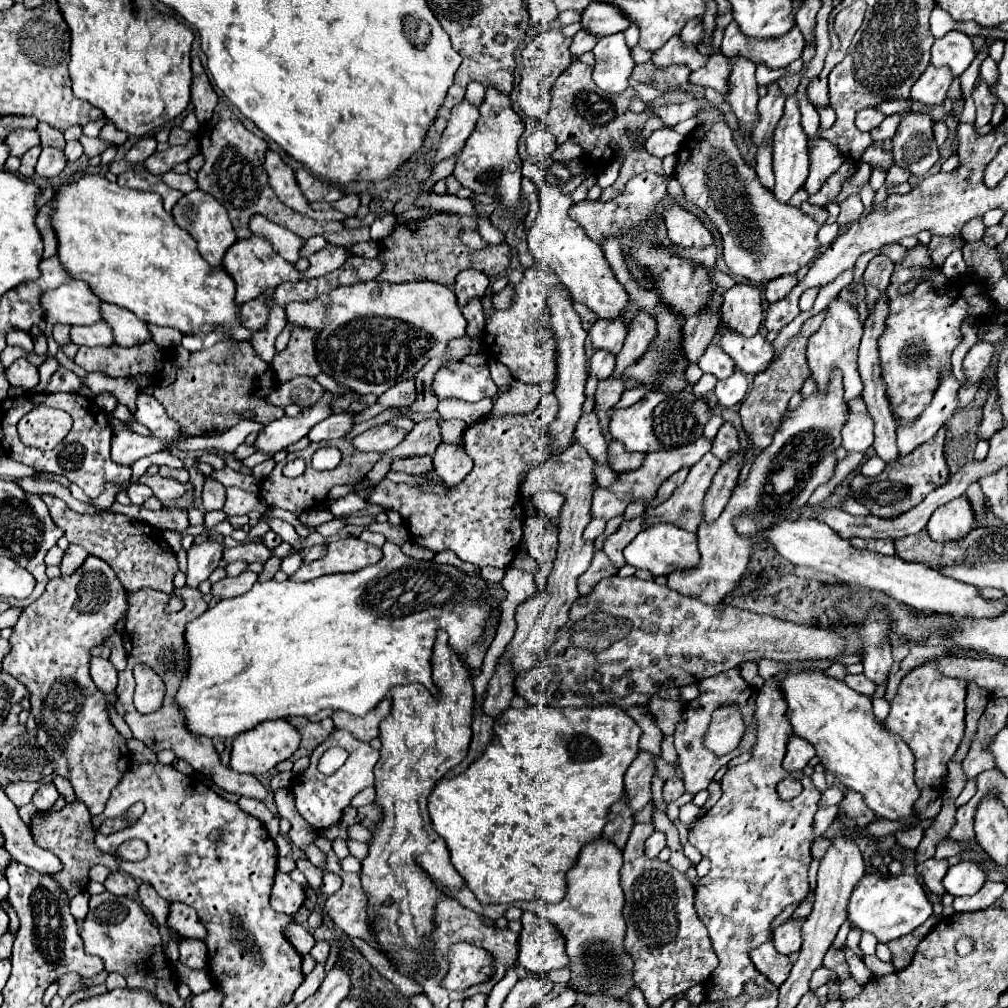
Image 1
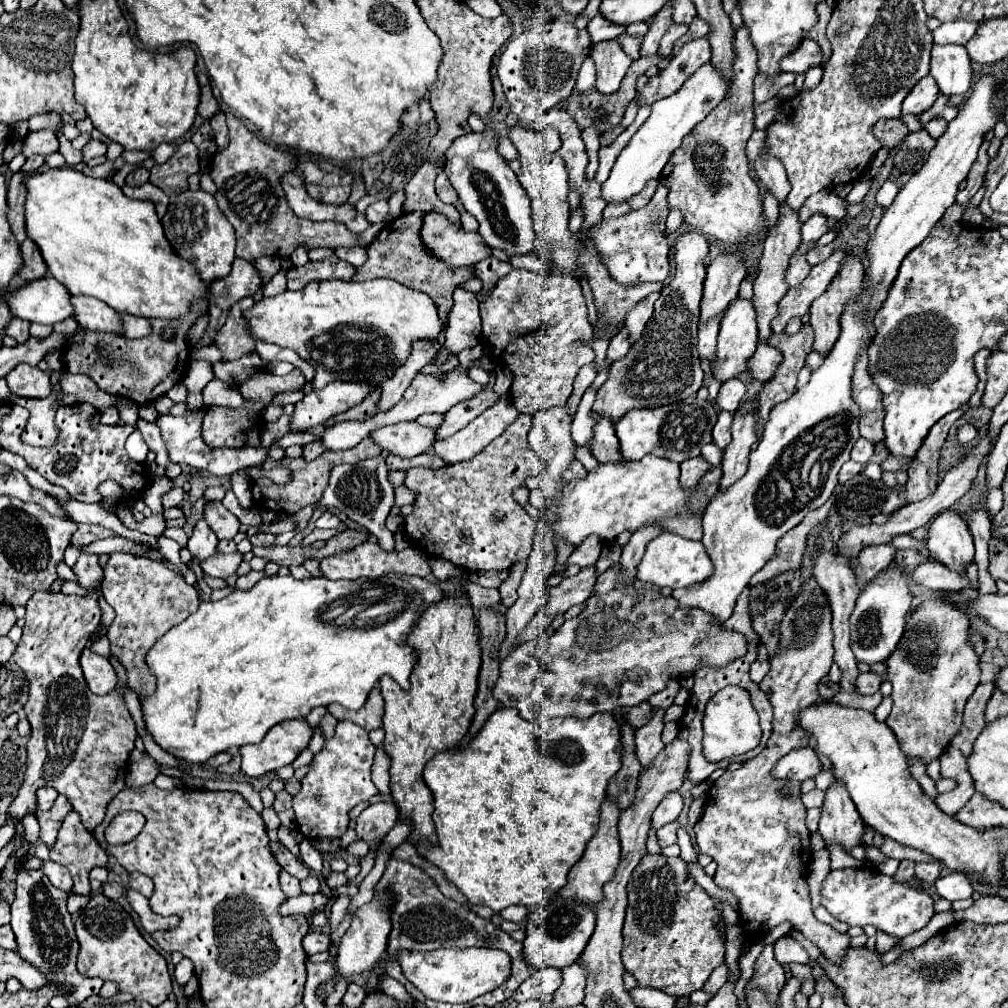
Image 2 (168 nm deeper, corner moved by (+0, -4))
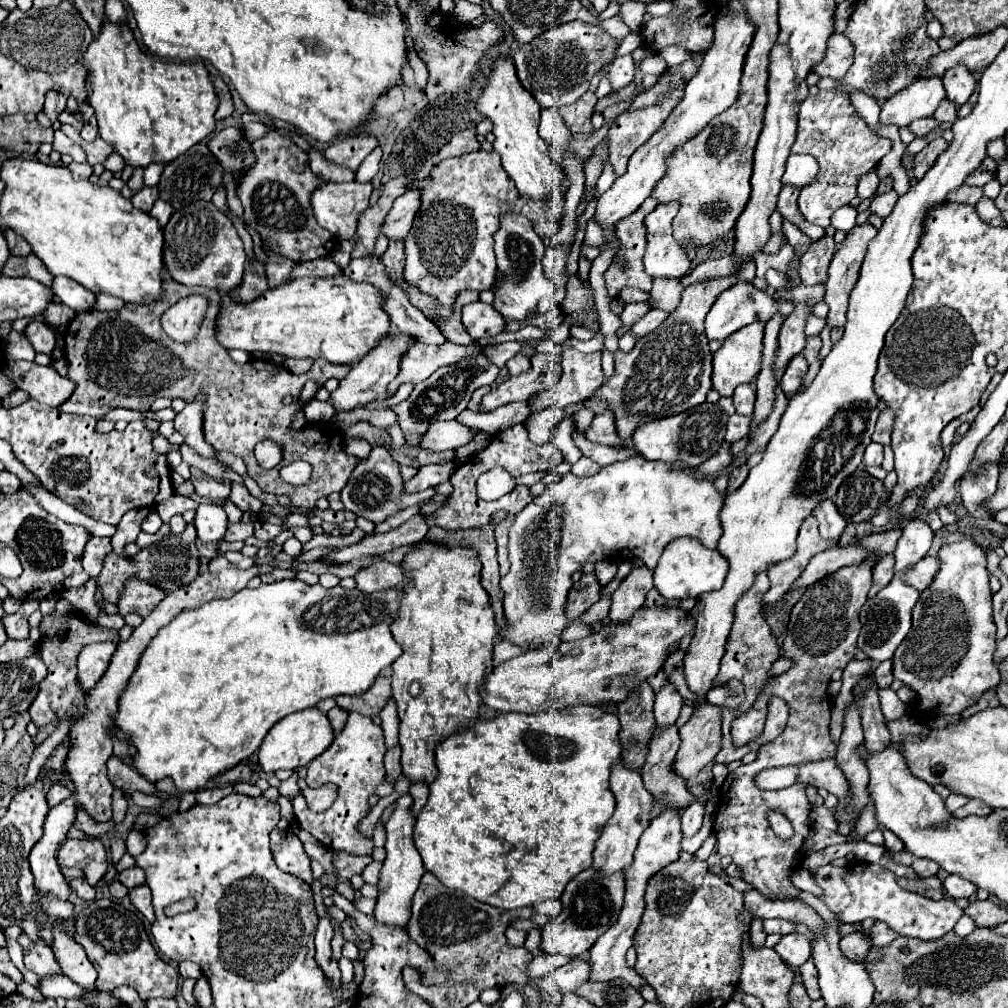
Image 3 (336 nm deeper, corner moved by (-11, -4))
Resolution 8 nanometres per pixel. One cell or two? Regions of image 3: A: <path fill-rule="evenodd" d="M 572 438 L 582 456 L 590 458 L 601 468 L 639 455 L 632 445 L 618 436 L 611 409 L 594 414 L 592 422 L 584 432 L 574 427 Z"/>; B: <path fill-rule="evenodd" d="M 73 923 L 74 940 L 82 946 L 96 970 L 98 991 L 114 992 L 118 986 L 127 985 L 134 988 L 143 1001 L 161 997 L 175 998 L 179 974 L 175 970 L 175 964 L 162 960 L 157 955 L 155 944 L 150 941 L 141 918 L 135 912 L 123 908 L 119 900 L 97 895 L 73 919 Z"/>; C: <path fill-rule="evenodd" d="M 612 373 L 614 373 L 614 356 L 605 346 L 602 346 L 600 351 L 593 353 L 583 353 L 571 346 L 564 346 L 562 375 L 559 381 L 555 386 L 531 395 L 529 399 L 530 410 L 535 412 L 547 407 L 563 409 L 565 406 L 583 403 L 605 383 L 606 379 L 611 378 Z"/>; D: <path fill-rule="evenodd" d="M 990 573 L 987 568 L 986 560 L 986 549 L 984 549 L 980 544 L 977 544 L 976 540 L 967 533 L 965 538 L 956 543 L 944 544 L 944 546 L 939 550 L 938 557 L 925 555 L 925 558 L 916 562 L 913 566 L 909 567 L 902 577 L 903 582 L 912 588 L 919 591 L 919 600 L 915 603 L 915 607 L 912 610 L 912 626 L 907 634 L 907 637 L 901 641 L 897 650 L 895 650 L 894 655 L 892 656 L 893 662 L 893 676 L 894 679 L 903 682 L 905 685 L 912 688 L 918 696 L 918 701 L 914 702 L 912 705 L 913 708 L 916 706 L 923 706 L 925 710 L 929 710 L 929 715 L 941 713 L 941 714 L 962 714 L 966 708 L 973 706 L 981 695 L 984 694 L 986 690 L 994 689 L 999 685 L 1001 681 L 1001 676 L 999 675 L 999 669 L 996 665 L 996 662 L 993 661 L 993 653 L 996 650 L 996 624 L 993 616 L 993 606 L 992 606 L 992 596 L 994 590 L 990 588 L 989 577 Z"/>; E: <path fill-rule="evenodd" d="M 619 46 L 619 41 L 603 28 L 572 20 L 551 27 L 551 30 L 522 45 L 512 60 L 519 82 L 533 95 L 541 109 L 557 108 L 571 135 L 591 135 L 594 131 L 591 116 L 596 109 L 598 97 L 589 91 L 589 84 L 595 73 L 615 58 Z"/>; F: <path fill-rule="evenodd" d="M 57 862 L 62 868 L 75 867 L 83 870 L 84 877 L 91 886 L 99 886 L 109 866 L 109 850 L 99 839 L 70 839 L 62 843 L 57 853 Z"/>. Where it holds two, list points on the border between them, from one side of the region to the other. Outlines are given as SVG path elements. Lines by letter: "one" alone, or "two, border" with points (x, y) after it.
A: two, border (584, 432), (584, 435), (590, 441), (606, 445), (628, 443)
B: one
C: two, border (600, 351), (601, 366), (605, 379)
D: two, border (938, 557), (938, 569), (934, 573), (929, 585), (920, 593)
E: two, border (588, 91), (575, 101), (560, 105), (557, 108)
F: one

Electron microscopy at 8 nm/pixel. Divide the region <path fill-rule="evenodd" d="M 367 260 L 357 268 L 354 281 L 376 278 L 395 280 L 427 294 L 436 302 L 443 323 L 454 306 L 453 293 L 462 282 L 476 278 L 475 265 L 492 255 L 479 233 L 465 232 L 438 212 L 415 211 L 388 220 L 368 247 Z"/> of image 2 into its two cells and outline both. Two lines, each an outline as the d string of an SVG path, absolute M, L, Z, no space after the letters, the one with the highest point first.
M415 211L407 214L401 214L392 220L388 220L380 233L375 236L374 241L368 247L367 260L357 268L357 274L354 281L363 282L375 280L376 278L387 278L395 280L412 290L418 290L427 294L436 302L439 310L439 316L443 323L447 323L447 317L454 306L453 293L462 282L476 278L475 265L454 267L437 258L428 246L421 240L420 231L427 212Z
M438 212L426 214L420 236L428 249L450 266L473 266L492 255L479 233L465 232Z

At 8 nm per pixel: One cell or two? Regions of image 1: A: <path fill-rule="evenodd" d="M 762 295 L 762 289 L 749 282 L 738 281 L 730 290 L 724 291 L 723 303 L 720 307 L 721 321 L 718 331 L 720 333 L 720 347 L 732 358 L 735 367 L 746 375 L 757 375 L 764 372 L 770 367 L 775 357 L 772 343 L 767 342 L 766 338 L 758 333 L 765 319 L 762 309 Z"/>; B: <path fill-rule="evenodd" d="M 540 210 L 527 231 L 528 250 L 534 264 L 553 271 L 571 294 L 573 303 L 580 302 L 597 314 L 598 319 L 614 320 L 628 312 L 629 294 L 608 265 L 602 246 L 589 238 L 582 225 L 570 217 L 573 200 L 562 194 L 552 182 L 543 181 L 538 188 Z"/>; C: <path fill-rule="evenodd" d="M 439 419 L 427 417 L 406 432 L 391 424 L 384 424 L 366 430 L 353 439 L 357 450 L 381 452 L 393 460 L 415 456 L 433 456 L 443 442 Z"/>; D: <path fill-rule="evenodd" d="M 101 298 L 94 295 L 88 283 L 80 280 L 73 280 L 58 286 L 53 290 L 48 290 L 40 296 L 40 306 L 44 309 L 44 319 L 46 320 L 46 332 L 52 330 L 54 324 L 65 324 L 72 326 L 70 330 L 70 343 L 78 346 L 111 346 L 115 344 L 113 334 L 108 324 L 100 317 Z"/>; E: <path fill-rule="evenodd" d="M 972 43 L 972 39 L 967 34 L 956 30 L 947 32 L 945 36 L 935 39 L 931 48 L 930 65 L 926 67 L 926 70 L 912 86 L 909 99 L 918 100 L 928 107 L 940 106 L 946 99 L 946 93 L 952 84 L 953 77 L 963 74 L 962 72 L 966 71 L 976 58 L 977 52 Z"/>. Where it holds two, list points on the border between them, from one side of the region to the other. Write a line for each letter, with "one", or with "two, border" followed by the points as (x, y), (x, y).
A: two, border (720, 326), (748, 337), (757, 333)
B: one
C: two, border (407, 432), (404, 439), (385, 454)
D: two, border (101, 321), (86, 324), (72, 326)
E: two, border (930, 65), (936, 67), (945, 66), (953, 76)

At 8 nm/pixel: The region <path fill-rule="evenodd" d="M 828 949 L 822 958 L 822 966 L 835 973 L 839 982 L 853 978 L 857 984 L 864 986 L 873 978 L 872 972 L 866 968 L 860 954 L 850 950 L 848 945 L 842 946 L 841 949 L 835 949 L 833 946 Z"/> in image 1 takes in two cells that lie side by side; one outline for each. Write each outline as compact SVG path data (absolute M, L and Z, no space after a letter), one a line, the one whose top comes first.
M848 945L842 946L841 948L846 956L846 964L848 965L848 970L852 975L851 978L856 980L857 984L864 986L873 978L872 972L866 968L860 954L857 954L848 948Z
M833 946L828 948L827 953L824 954L822 966L829 969L838 976L838 981L842 982L851 978L851 974L848 970L848 965L846 964L846 956L842 949L835 949Z

